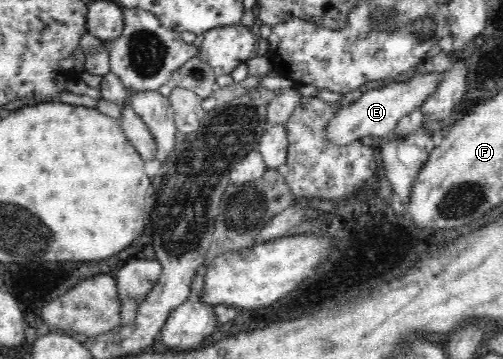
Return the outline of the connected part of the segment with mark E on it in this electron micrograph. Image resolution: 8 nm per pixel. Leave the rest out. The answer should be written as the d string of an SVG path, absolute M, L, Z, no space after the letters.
M426 73L416 75L406 83L390 83L373 86L362 97L348 107L341 107L341 111L332 118L326 127L326 141L336 145L348 145L356 140L364 140L368 135L373 135L378 141L385 139L400 119L412 114L419 109L436 87L443 83L443 73Z

